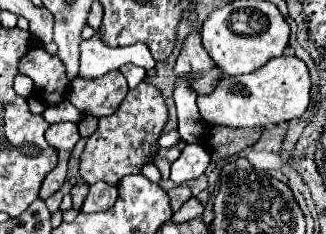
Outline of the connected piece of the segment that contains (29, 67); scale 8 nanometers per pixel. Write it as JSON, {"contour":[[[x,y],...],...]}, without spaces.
{"contour":[[[33,46],[19,62],[19,72],[33,80],[37,92],[47,104],[57,104],[69,86],[65,64],[57,56],[49,56],[41,46]]]}

